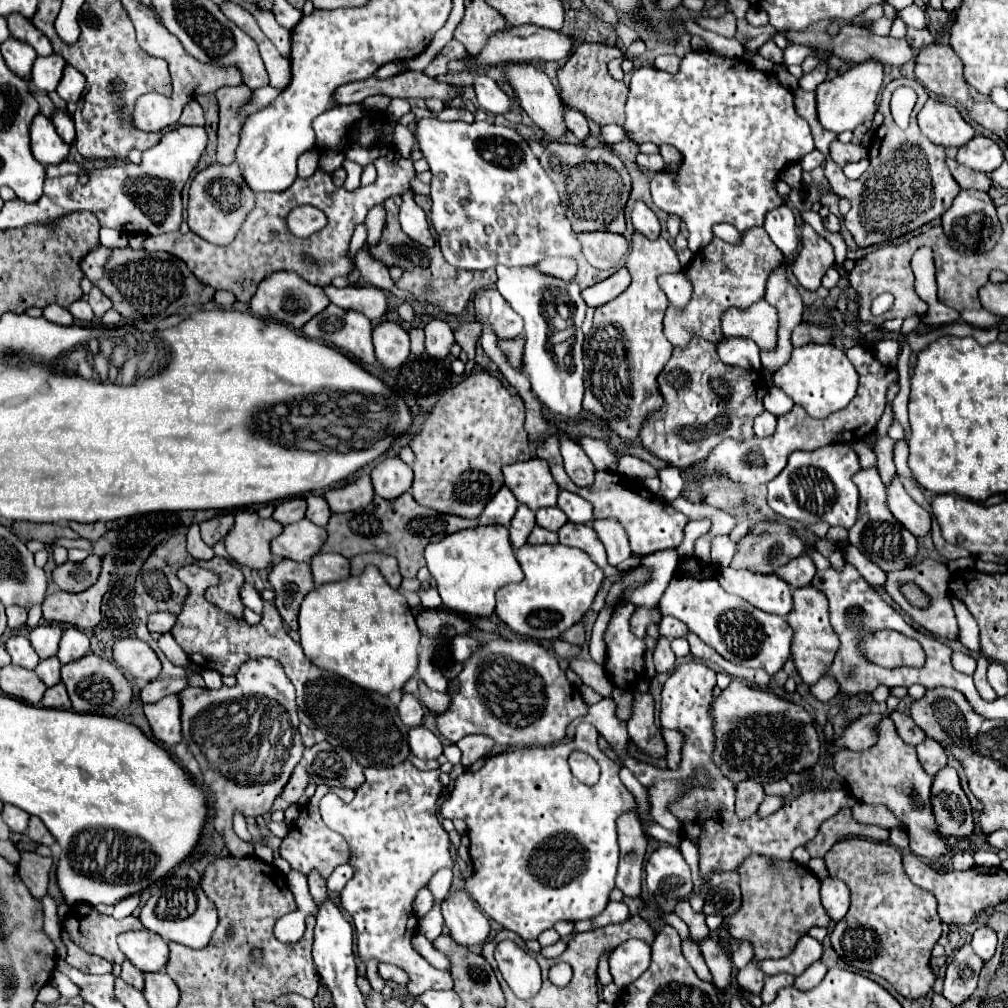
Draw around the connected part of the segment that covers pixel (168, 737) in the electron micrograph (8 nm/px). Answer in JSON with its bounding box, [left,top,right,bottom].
[145,696,181,746]

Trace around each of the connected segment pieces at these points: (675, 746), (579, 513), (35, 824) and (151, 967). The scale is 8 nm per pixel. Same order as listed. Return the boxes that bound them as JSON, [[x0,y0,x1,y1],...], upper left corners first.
[[663,728,683,768],[557,490,593,524],[27,816,55,846],[119,930,169,972]]

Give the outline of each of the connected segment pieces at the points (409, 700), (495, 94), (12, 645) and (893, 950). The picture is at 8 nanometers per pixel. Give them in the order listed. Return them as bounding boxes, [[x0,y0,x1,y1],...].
[[397,694,423,726],[473,74,513,114],[5,636,39,670],[825,838,943,998]]

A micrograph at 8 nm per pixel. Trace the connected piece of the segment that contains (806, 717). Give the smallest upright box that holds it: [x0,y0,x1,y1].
[711,680,821,784]

